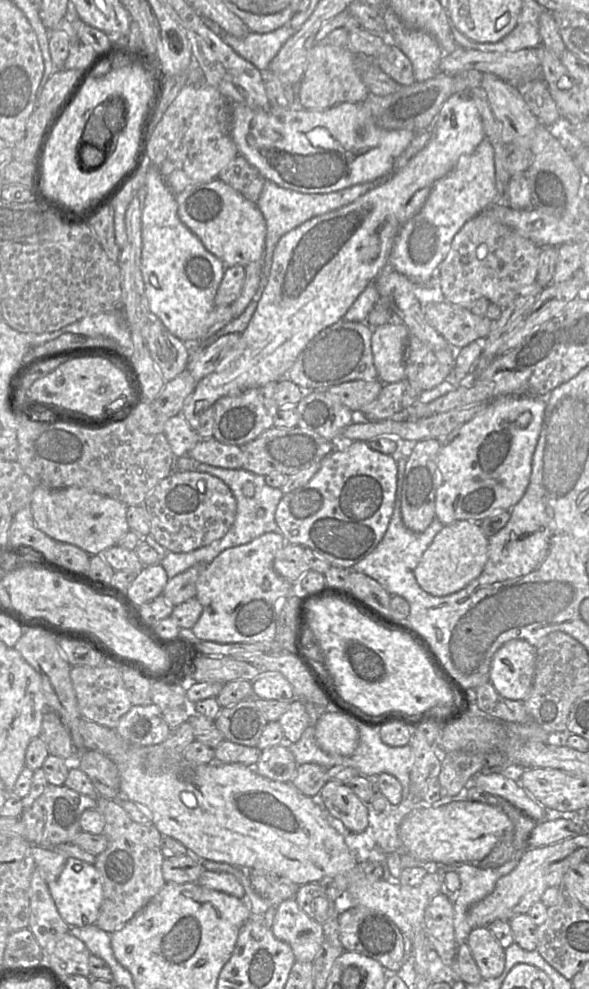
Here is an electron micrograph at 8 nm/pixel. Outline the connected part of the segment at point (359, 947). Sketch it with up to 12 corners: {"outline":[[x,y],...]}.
{"outline":[[356,905],[338,912],[346,951],[393,972],[411,941],[388,917]]}

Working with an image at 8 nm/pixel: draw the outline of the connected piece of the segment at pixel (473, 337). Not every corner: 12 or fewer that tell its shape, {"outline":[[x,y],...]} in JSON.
{"outline":[[447,301],[423,307],[457,348],[484,339],[492,320]]}

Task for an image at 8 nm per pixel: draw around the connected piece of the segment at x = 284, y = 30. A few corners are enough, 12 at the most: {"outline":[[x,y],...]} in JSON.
{"outline":[[212,20],[203,23],[259,70],[268,67],[297,31],[272,32],[235,37]]}

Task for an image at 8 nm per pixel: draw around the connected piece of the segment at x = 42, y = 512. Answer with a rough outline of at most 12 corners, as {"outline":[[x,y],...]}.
{"outline":[[36,486],[38,529],[90,556],[130,531],[126,504]]}

